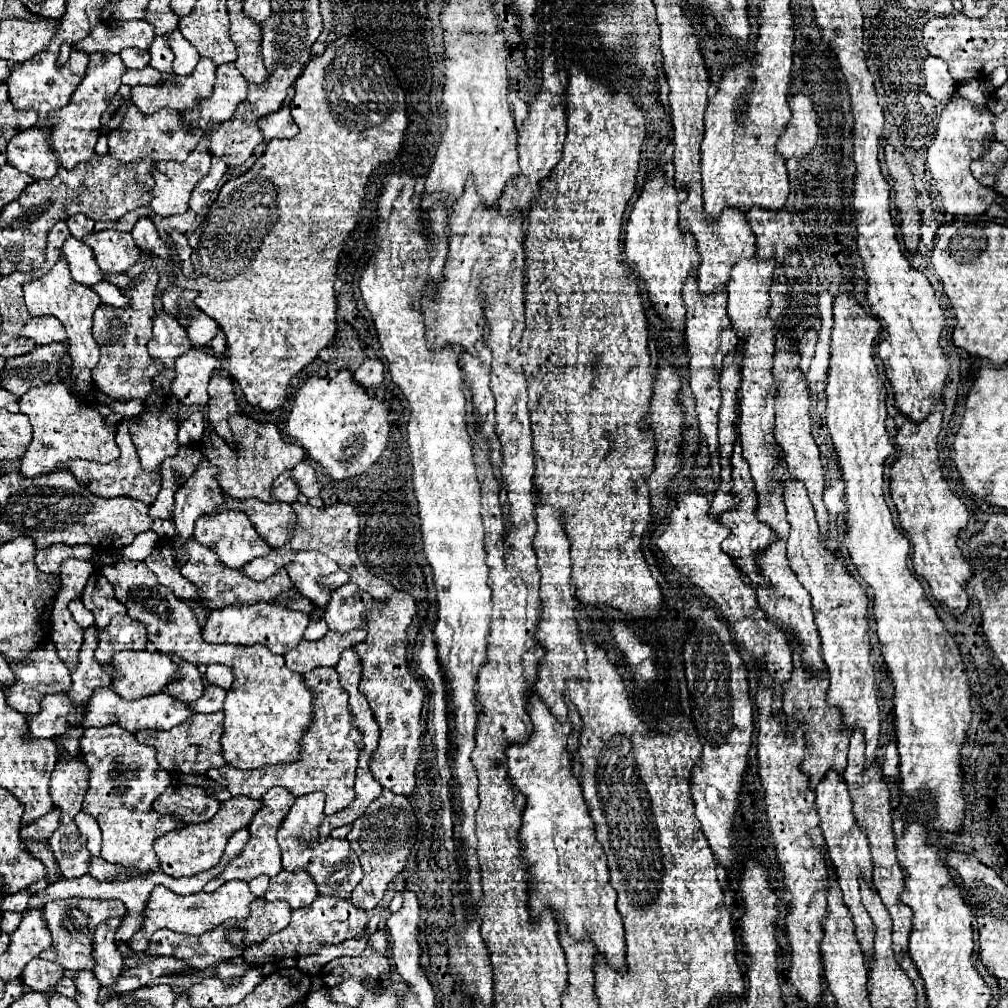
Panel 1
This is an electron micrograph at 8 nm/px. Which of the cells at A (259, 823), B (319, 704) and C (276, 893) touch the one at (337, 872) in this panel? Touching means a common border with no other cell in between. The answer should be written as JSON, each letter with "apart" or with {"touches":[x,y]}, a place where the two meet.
{"A":{"touches":[277,832]},"B":{"touches":[317,791]},"C":{"touches":[305,873]}}

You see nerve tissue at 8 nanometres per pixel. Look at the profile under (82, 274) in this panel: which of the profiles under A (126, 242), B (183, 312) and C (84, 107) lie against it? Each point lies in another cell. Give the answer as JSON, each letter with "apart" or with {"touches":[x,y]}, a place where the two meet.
{"A":{"touches":[93,256]},"B":"apart","C":"apart"}

